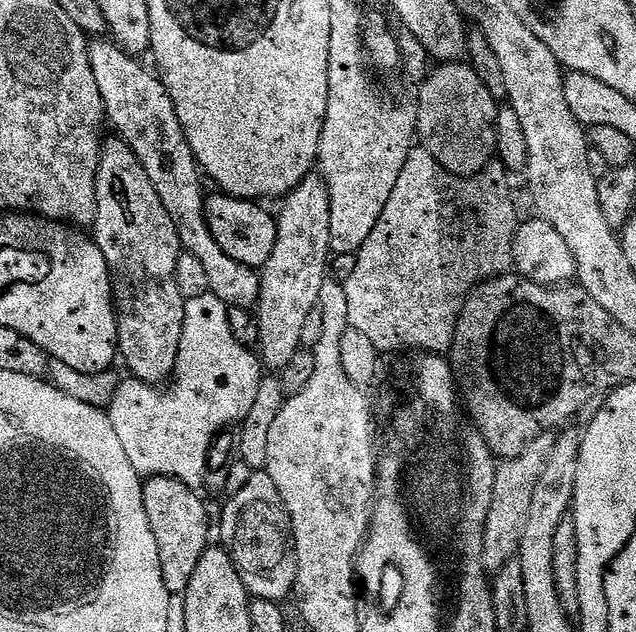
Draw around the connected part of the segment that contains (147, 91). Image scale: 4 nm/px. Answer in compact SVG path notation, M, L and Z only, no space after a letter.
M104 37L93 38L88 45L90 65L94 69L94 81L98 81L98 93L102 93L107 122L116 126L115 134L124 140L142 165L146 177L150 177L154 193L158 193L166 213L170 213L176 223L183 250L196 257L206 269L209 292L227 303L229 308L255 308L260 300L259 274L222 253L218 241L214 241L204 217L206 195L200 192L202 175L164 84L151 70L148 72L142 64L135 63L124 50L123 46Z

